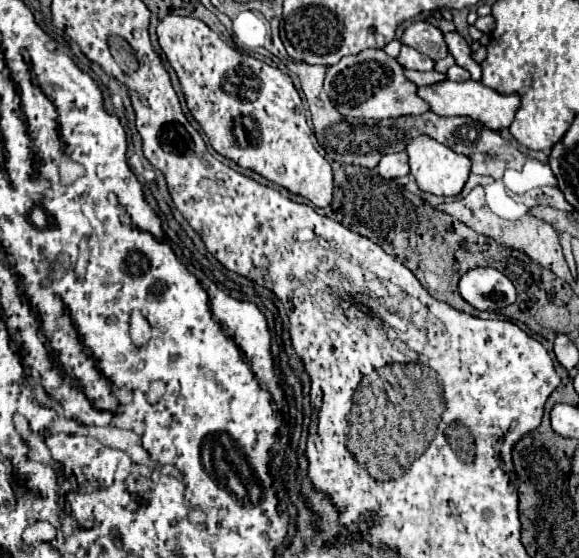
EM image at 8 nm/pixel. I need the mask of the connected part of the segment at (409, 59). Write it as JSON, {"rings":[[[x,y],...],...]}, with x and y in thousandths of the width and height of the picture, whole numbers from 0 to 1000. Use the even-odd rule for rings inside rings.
{"rings":[[[699,79],[693,82],[693,93],[689,93],[686,108],[689,108],[693,118],[710,122],[710,125],[748,125],[751,122],[751,111],[744,104],[737,104],[724,90],[717,90],[710,82],[699,82]]]}

